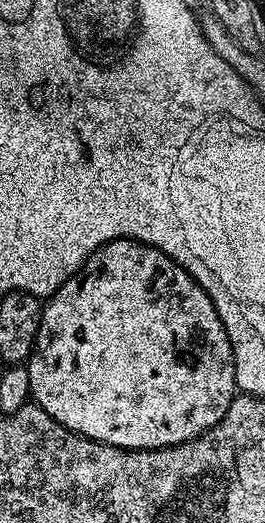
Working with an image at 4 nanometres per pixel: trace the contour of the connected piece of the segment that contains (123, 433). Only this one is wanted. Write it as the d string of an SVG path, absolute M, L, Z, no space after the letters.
M114 240L101 246L83 263L82 268L74 276L70 276L43 304L43 317L39 323L37 338L25 367L29 370L31 400L38 404L41 410L45 410L49 418L61 422L61 426L85 438L118 448L164 448L189 442L217 426L217 422L225 418L225 410L229 410L231 401L237 395L233 350L225 326L209 294L180 264L173 262L173 258L136 240Z

